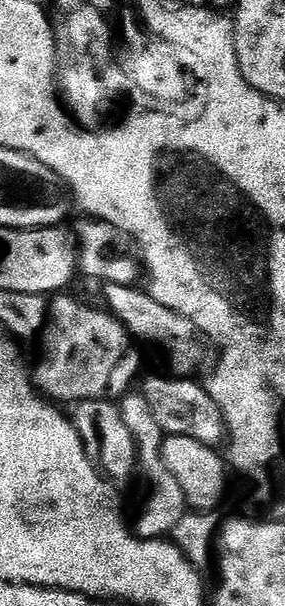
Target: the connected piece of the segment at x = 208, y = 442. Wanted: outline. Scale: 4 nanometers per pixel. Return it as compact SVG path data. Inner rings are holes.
M153 374L140 383L140 393L145 395L147 404L166 435L187 436L191 440L199 440L204 446L216 447L217 441L226 437L225 421L221 409L211 400L200 381L189 376L168 376ZM146 381L146 382L145 382ZM145 382L145 383L144 383ZM142 385L142 386L141 386Z

